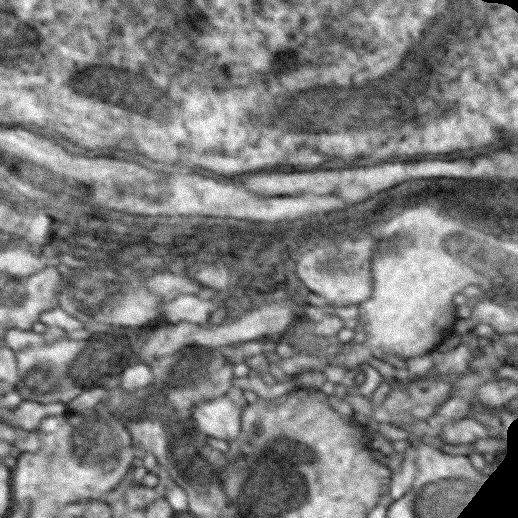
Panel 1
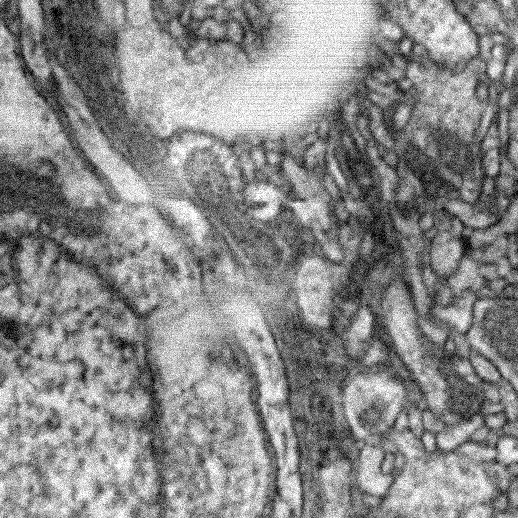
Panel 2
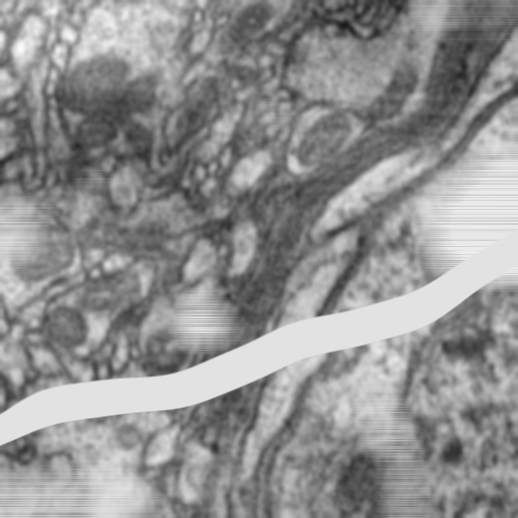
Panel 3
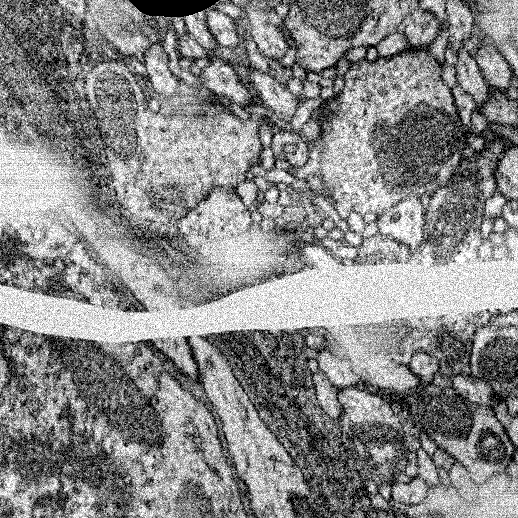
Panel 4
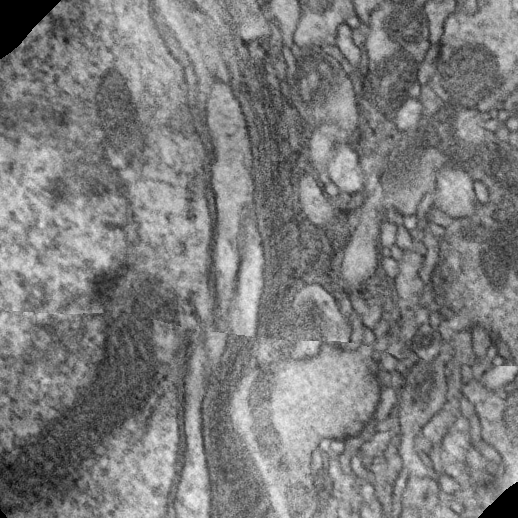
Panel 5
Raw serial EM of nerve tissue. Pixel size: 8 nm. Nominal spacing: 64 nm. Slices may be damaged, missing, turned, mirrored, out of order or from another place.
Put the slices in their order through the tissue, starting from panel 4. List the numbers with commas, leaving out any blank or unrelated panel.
4, 1, 5, 3, 2

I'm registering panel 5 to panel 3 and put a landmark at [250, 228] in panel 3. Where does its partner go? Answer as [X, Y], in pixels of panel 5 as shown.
[319, 220]

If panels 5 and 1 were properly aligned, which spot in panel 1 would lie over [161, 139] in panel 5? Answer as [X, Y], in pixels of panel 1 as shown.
[143, 128]

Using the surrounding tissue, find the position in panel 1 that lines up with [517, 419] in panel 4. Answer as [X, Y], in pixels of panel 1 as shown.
[41, 419]

